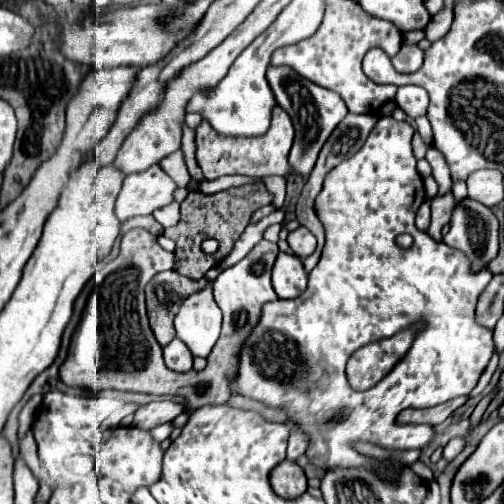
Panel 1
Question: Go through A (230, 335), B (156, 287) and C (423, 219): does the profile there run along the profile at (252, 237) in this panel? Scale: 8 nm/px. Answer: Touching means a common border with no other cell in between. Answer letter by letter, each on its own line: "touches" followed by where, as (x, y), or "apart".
A: touches (245, 256)
B: apart
C: apart

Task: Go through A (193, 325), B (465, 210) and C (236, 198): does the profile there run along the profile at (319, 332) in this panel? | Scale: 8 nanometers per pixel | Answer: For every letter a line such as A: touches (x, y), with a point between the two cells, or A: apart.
A: apart
B: touches (465, 255)
C: apart

